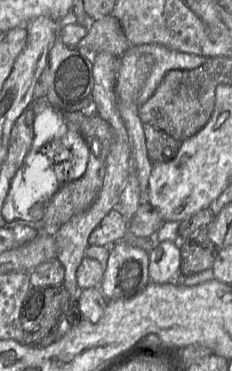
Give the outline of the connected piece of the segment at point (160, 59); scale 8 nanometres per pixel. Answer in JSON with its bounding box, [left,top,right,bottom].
[131,44,209,106]

